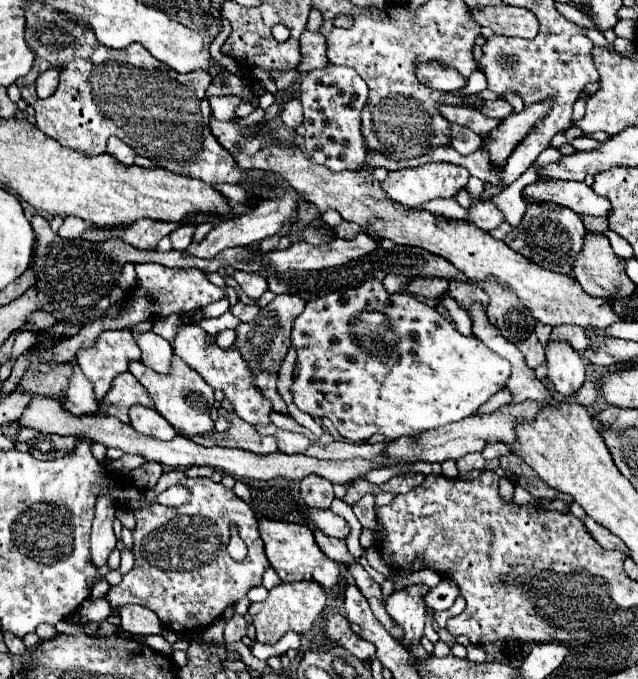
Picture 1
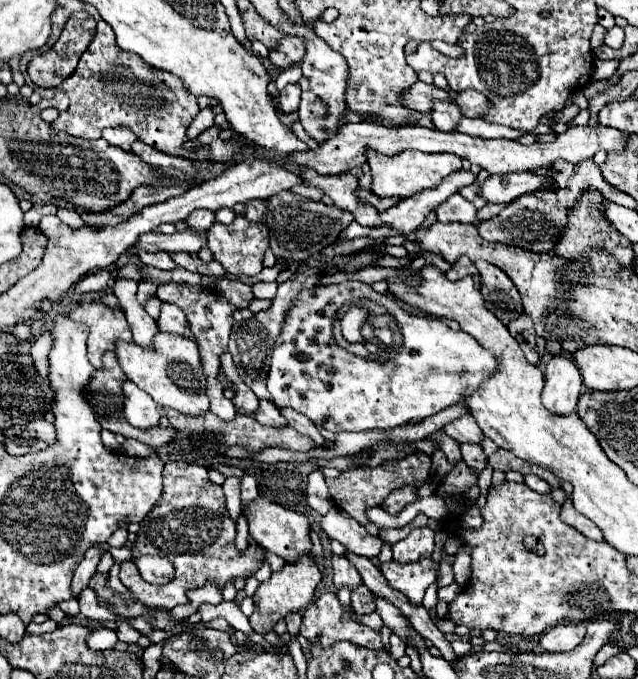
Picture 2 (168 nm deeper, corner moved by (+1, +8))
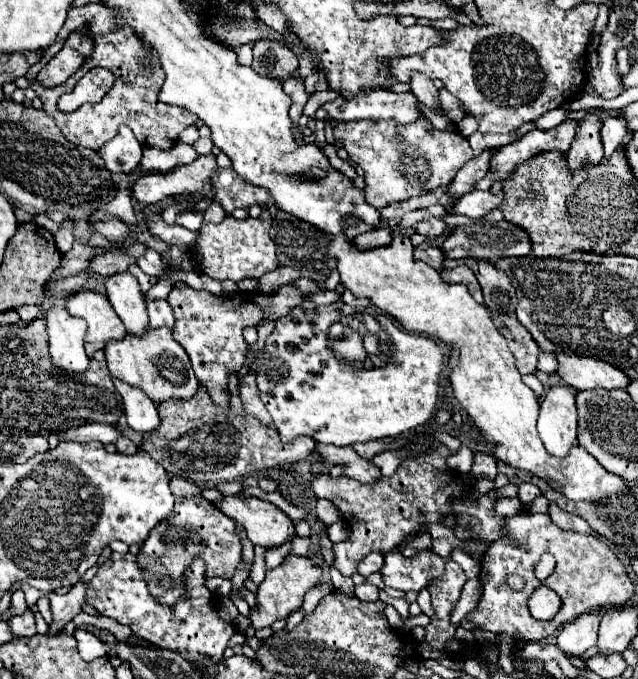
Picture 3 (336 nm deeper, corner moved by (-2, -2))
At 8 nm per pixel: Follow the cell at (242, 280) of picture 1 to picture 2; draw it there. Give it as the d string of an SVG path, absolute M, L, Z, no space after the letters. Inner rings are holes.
M235 217L235 221L231 225L215 223L207 233L209 233L209 245L207 247L211 249L213 257L225 267L227 273L253 277L253 275L263 271L263 253L269 245L269 231L265 225L251 223L245 217Z

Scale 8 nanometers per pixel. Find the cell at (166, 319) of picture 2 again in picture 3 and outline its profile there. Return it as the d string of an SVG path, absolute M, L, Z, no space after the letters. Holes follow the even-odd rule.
M144 295L144 299L146 299L146 311L148 311L148 325L154 329L154 327L168 327L168 329L172 329L174 327L174 315L172 315L172 307L168 307L168 301L166 299L148 299L146 295Z

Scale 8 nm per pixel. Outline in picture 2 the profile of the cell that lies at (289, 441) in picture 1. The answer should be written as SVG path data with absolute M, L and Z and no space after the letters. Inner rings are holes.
M267 399L261 401L261 407L259 407L257 413L253 413L253 417L255 417L261 425L269 425L269 427L285 427L285 425L289 425L289 423L285 421L285 417L279 413L279 409L277 409L271 401L267 401Z

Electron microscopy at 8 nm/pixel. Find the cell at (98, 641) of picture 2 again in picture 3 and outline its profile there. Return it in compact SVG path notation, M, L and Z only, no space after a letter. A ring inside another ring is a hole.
M76 629L74 631L74 637L78 641L78 653L80 653L80 657L84 661L92 661L92 659L98 659L98 657L108 655L106 643L102 643L96 635L92 635L88 631L82 631L82 629Z

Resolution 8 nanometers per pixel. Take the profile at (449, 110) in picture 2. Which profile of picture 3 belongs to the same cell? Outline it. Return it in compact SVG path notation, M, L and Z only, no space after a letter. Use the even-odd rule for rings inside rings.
M412 75L410 79L410 87L412 87L412 93L422 101L426 103L430 109L438 111L438 89L434 87L432 79L428 79L426 75Z

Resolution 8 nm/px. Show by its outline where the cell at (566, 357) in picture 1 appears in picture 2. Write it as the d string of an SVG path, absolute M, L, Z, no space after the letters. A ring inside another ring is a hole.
M553 355L545 365L545 389L543 405L557 415L573 413L583 391L581 373L575 361L567 355Z

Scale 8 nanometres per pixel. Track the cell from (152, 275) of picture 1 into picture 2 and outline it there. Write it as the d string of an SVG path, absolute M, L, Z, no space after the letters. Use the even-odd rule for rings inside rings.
M139 251L137 253L139 255L139 259L145 263L145 265L151 265L151 267L157 267L157 269L165 269L165 271L169 271L169 269L177 269L179 265L171 259L171 255L169 253L147 253L147 251Z

